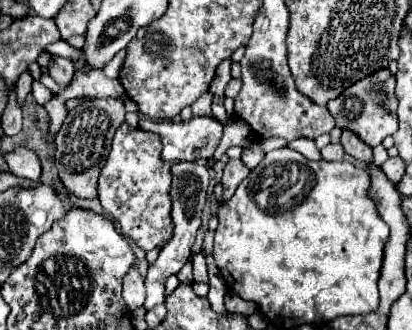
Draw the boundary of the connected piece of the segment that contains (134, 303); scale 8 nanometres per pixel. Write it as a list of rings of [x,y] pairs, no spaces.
[[[132,267],[122,281],[122,295],[130,311],[136,311],[144,303],[144,279],[136,267]]]

